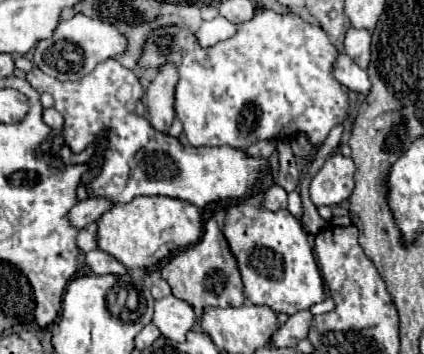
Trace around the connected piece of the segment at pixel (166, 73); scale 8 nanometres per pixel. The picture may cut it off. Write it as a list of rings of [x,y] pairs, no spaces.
[[[163,66],[147,88],[147,112],[149,122],[157,132],[167,134],[175,120],[175,66]]]

